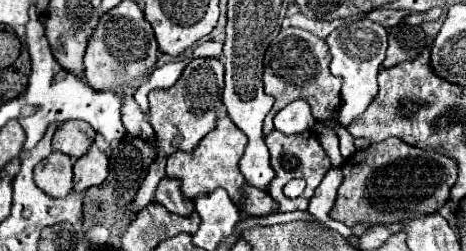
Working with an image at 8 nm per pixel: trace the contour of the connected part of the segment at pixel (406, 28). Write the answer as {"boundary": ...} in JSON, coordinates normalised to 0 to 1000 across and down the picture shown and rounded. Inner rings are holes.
{"boundary":[[[869,88],[843,104],[835,120],[835,191],[830,191],[830,231],[822,239],[822,271],[891,239],[912,183],[916,183],[916,143],[903,120],[903,104],[882,104]]]}

